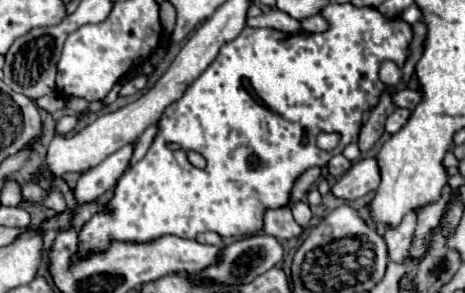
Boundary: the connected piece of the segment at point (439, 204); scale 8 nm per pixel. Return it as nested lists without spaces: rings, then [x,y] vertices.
[[[440,199],[436,203],[428,203],[428,205],[418,209],[418,237],[414,237],[414,249],[410,249],[410,253],[414,253],[414,255],[422,253],[426,233],[430,233],[430,229],[440,223],[440,217],[442,217],[442,213],[446,209],[444,205],[446,205],[446,201]]]

